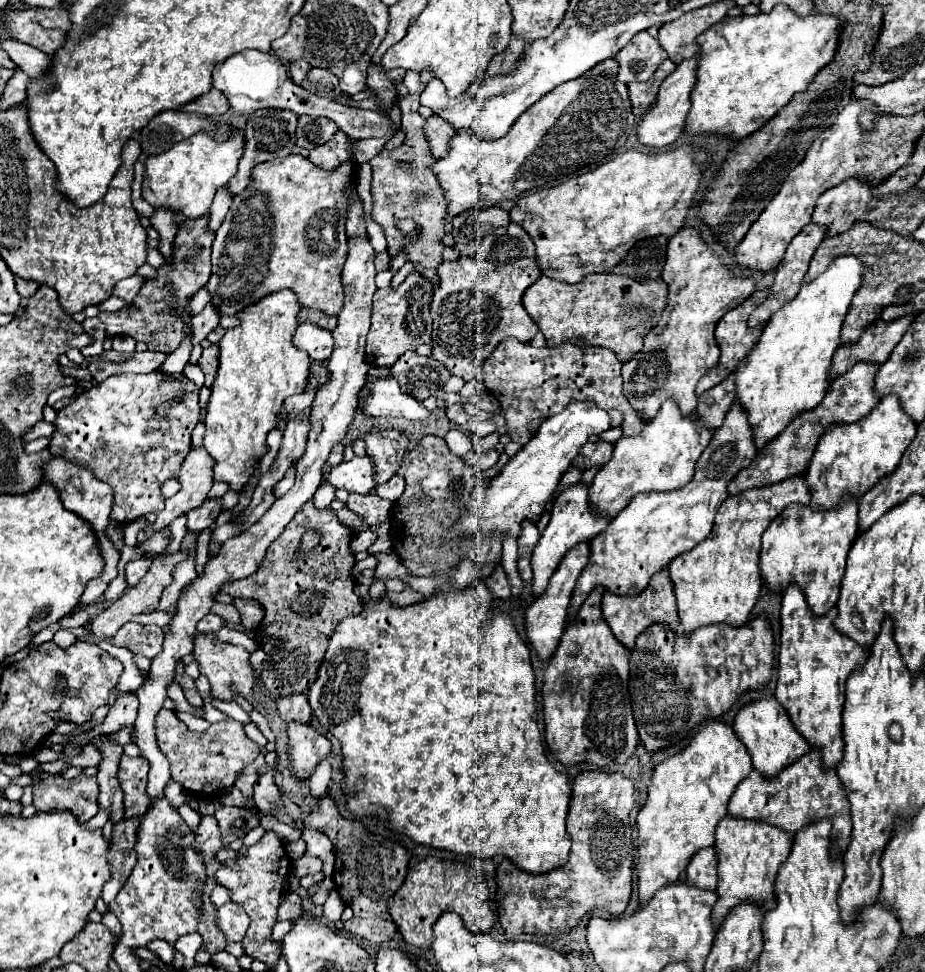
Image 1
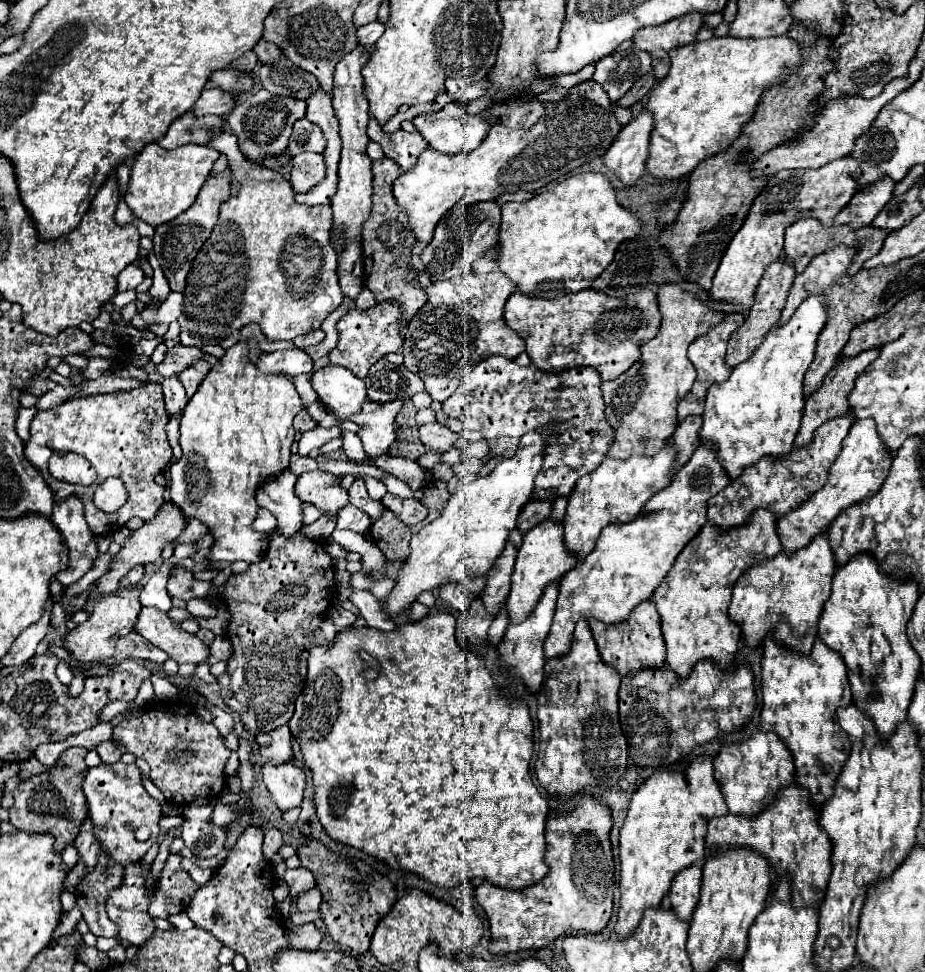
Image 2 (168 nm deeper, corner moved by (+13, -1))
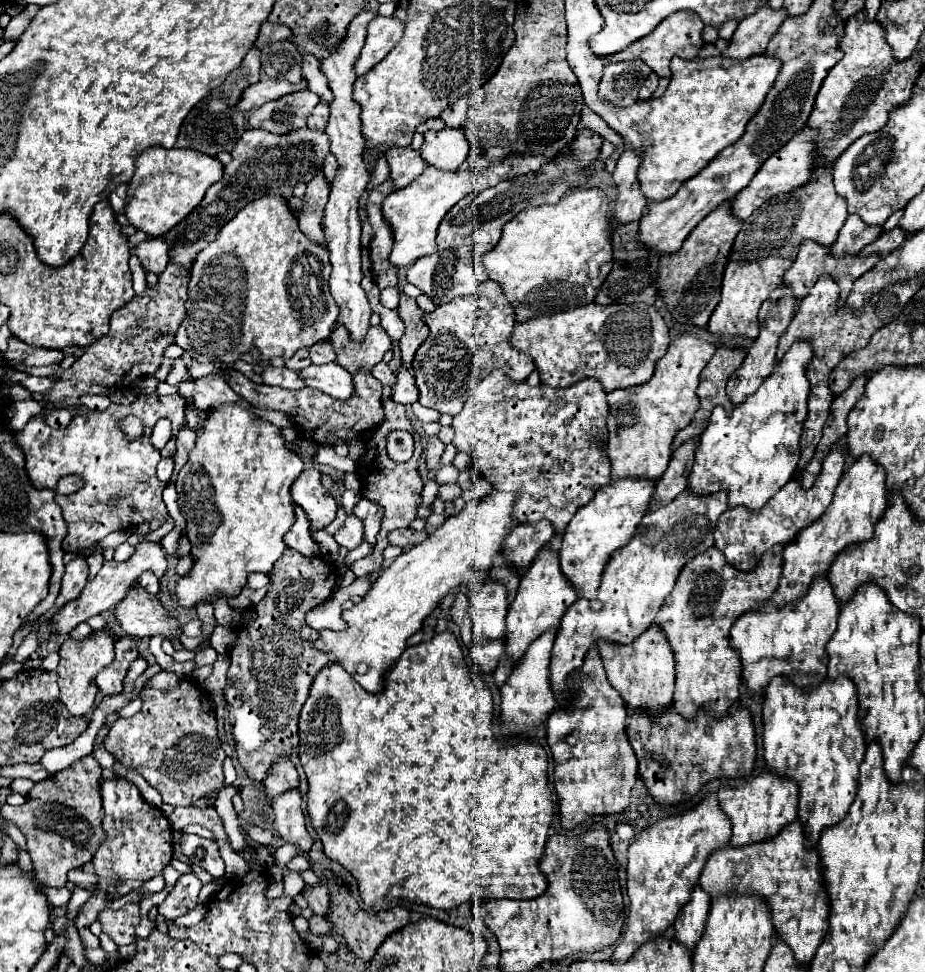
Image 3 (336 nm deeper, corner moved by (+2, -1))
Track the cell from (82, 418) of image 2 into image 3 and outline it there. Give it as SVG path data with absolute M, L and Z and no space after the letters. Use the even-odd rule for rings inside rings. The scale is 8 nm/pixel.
M139 395L127 407L111 403L105 411L83 409L73 415L71 423L63 429L51 429L45 421L45 415L37 415L21 431L17 431L17 441L25 453L25 467L35 487L55 489L57 481L69 473L77 473L85 481L85 487L77 493L55 497L67 521L67 535L63 541L65 551L85 551L113 531L127 529L151 519L159 519L161 523L165 523L165 519L169 517L169 511L161 499L165 483L157 479L155 467L161 457L175 455L175 435L163 449L155 449L151 443L151 429L157 419L169 417L173 433L177 433L177 427L181 427L181 423L185 421L185 405L187 403L181 395L177 395L177 399ZM127 415L143 419L145 431L139 439L129 441L127 435L121 431L119 421ZM111 497L123 499L119 499L115 505L109 505Z

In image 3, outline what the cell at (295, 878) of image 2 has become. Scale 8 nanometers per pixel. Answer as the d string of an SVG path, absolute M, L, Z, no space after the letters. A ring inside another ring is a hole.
M315 885L315 887L305 887L301 891L301 895L307 899L309 907L313 909L313 913L325 915L325 911L329 909L329 891L325 885Z

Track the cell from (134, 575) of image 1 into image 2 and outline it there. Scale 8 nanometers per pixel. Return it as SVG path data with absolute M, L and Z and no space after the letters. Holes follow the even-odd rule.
M134 567L132 571L128 571L124 577L122 577L122 587L130 589L130 587L138 587L144 579L144 567Z

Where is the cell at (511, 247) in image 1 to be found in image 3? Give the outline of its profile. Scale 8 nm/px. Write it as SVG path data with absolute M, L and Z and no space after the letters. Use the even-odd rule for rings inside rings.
M491 279L481 283L471 297L455 297L449 303L437 305L433 313L425 315L425 321L429 325L429 337L417 349L413 359L419 403L425 407L457 415L465 403L465 391L469 391L473 383L485 379L489 371L501 369L511 379L523 381L535 369L533 359L509 343L515 325L515 311L501 285Z

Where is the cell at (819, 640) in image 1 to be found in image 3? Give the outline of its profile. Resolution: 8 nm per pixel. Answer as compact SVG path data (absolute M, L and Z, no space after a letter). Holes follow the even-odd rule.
M843 673L837 679L825 679L817 687L797 687L787 675L777 675L765 689L763 703L763 747L767 767L779 775L787 775L799 783L799 821L803 821L809 845L819 841L825 827L839 823L849 811L857 793L857 775L863 761L867 741L859 723L859 701L855 683Z

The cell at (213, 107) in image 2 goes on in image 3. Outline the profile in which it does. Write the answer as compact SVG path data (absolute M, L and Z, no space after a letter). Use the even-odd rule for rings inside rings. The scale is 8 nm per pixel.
M267 79L267 81L259 81L255 85L249 85L239 103L237 103L237 109L239 111L251 111L255 107L261 107L263 103L271 101L271 99L277 99L281 95L287 95L287 93L293 93L293 91L301 91L301 89L307 89L307 83L301 81L299 85L293 85L289 81L279 81L279 79Z

